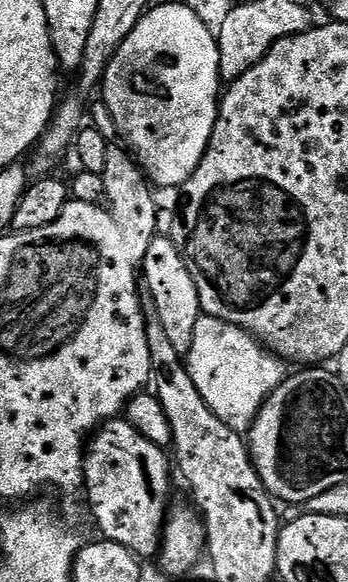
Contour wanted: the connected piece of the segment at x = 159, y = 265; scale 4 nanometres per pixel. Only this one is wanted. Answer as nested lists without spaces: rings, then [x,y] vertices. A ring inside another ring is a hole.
[[[156,235],[149,243],[149,251],[145,251],[141,277],[145,282],[145,289],[151,293],[153,301],[156,303],[157,314],[161,317],[161,324],[165,327],[170,342],[173,343],[173,347],[179,354],[186,355],[191,350],[193,343],[193,327],[197,327],[197,319],[201,316],[199,292],[197,291],[197,283],[193,283],[193,275],[189,275],[183,256],[179,253],[178,244],[170,236],[167,237]]]

